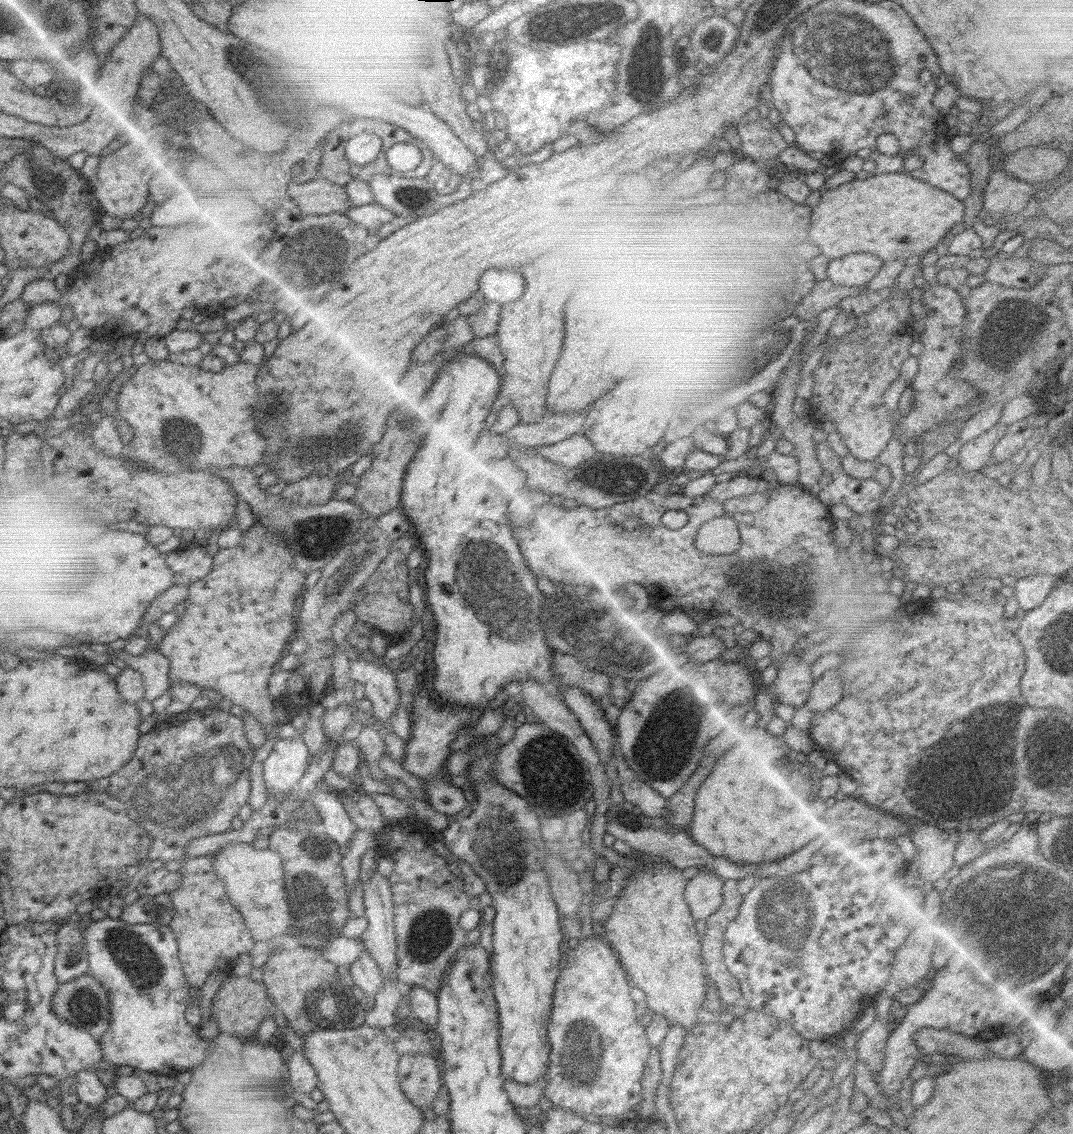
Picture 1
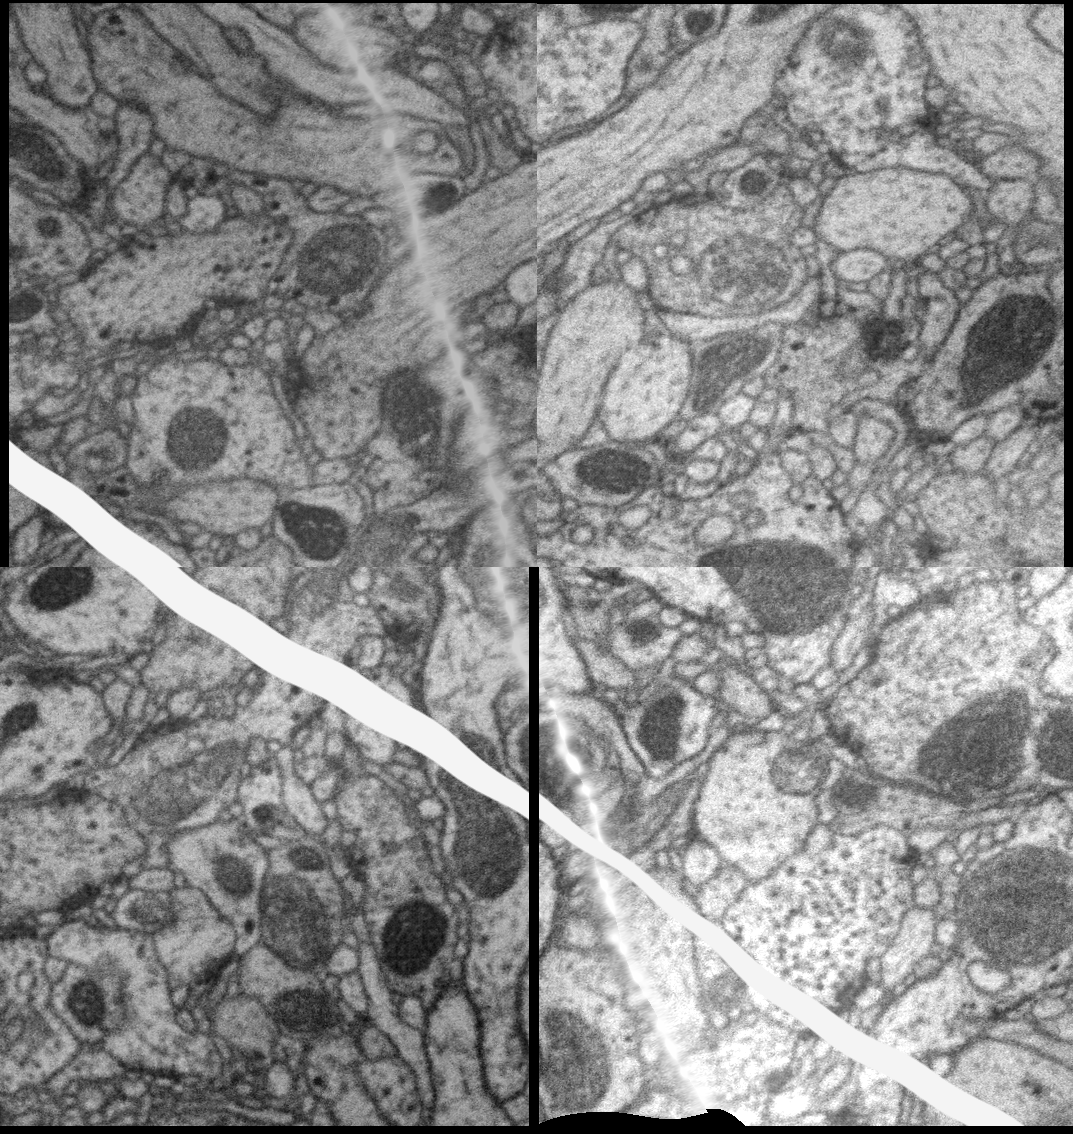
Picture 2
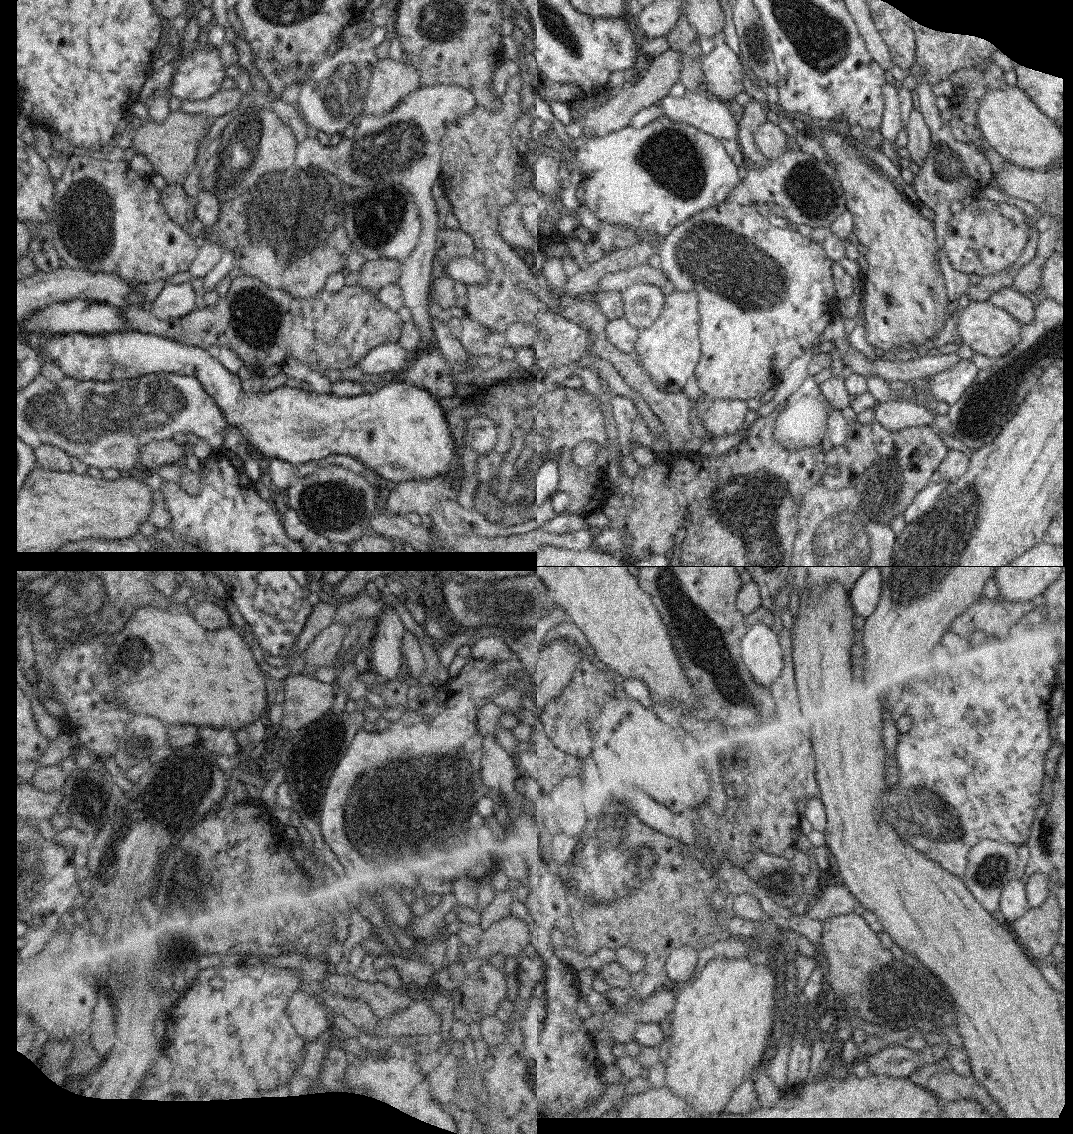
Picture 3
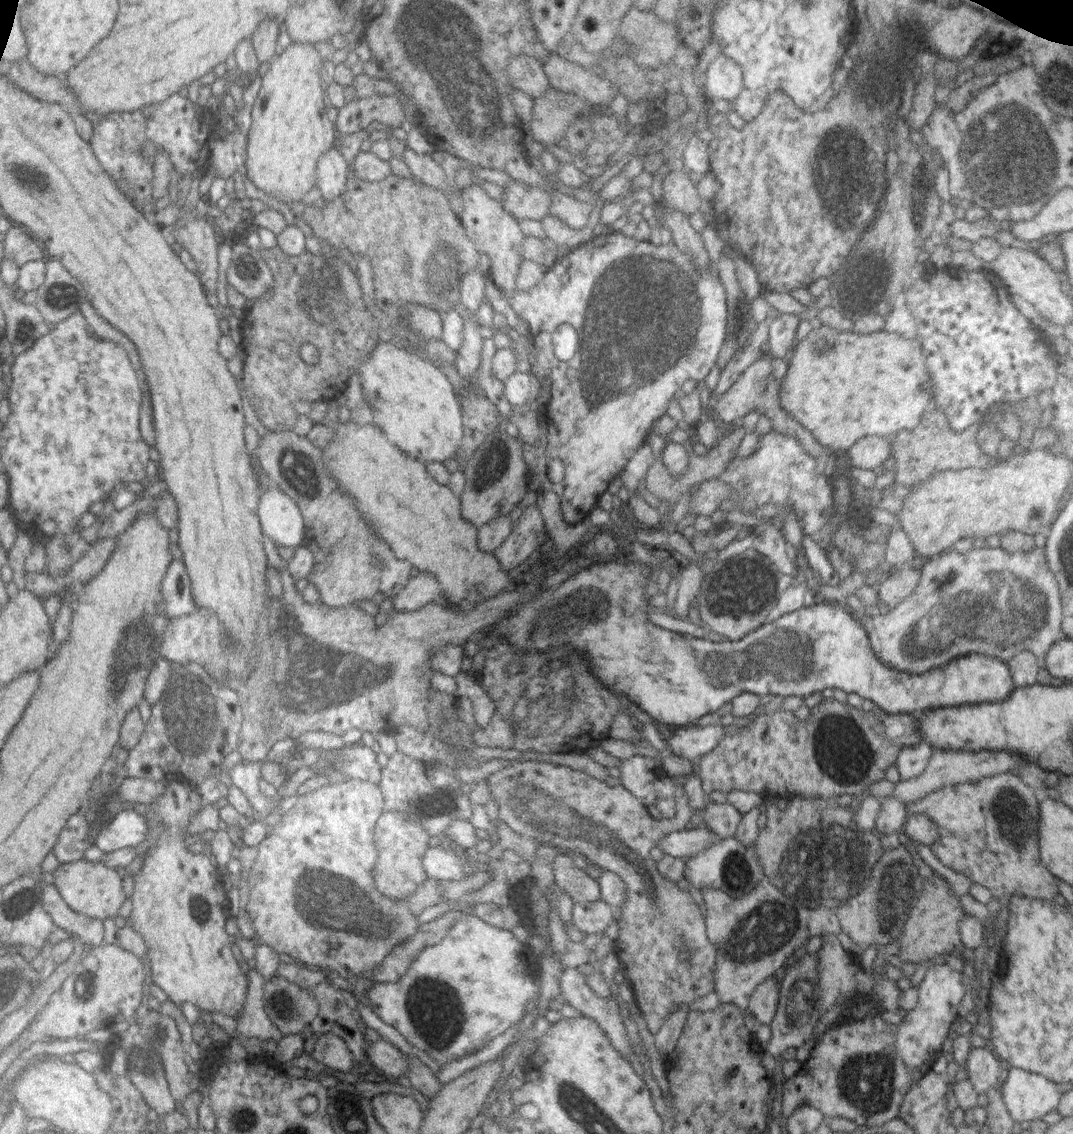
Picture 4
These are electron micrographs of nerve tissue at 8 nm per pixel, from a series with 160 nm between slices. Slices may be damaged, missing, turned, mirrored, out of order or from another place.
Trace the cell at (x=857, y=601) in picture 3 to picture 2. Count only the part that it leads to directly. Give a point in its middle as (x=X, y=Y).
(x=426, y=194)

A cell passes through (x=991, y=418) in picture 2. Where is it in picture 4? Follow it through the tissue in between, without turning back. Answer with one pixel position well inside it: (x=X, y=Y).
(x=526, y=74)

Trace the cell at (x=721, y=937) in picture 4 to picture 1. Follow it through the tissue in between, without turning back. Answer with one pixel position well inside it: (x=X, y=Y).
(x=255, y=883)

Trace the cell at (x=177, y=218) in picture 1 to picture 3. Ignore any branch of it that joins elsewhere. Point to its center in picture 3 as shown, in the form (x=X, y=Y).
(x=947, y=387)

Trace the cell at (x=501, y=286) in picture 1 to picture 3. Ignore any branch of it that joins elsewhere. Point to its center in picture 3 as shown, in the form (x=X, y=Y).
(x=760, y=649)

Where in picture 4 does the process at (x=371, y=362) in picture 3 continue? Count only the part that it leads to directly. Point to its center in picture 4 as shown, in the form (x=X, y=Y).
(x=693, y=743)

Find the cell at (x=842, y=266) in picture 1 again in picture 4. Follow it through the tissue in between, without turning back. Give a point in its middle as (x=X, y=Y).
(x=332, y=172)

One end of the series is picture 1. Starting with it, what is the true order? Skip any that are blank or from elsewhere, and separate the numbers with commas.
1, 2, 4, 3

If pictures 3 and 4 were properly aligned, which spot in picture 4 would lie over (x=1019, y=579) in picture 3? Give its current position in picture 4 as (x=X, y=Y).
(x=39, y=615)

